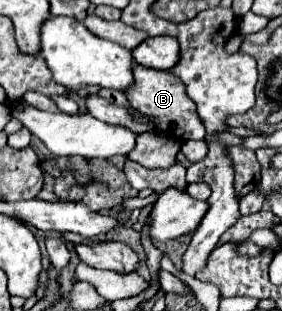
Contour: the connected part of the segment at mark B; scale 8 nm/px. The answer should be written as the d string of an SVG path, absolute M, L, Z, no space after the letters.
M134 64L132 70L134 70L134 84L130 88L126 88L124 94L126 94L128 102L140 114L150 116L158 130L168 132L178 140L204 140L206 128L196 114L194 102L190 98L186 98L184 86L182 86L182 82L178 82L178 78L174 78L174 74L170 74L166 70L144 68L140 64Z

